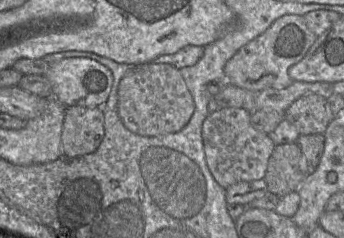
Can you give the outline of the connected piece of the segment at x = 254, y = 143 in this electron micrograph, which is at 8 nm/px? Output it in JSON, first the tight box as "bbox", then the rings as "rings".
{"bbox":[202,108,275,189],"rings":[[[222,108],[208,114],[202,126],[207,166],[215,181],[224,189],[238,182],[265,177],[275,144],[268,134],[256,130],[250,122],[251,112],[242,108]]]}

